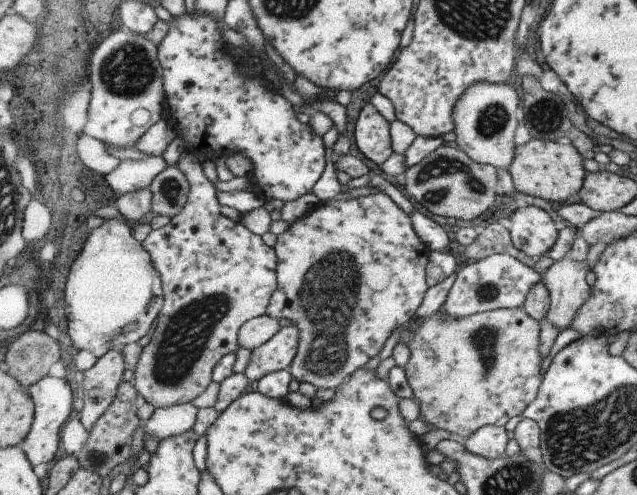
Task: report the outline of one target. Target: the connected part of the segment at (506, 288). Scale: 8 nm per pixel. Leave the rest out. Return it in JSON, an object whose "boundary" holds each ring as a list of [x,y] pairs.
{"boundary":[[[498,253],[459,270],[440,310],[452,318],[463,319],[484,311],[518,309],[525,305],[531,288],[542,282],[543,275],[540,276],[533,267],[515,256]]]}

